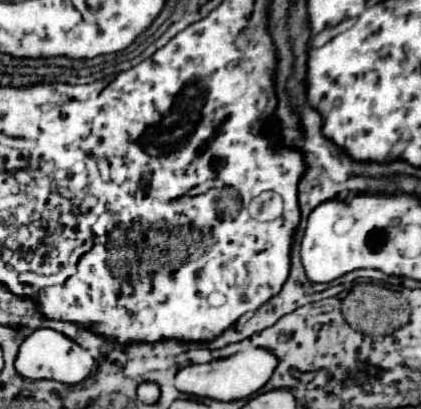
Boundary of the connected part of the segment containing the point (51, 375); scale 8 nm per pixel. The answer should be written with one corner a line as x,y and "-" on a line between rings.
53,329
33,331
33,334
24,339
23,350
19,350
19,374
35,381
52,379
61,383
79,383
89,375
91,367
93,357
89,355
89,351

